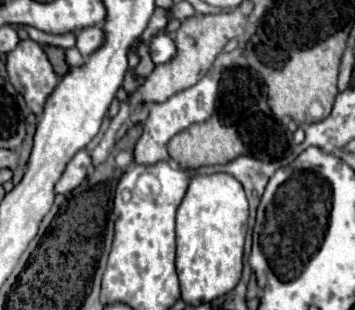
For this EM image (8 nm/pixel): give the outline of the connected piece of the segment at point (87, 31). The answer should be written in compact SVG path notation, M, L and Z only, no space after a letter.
M91 26L75 32L75 46L83 56L89 56L103 44L103 28L101 26Z

